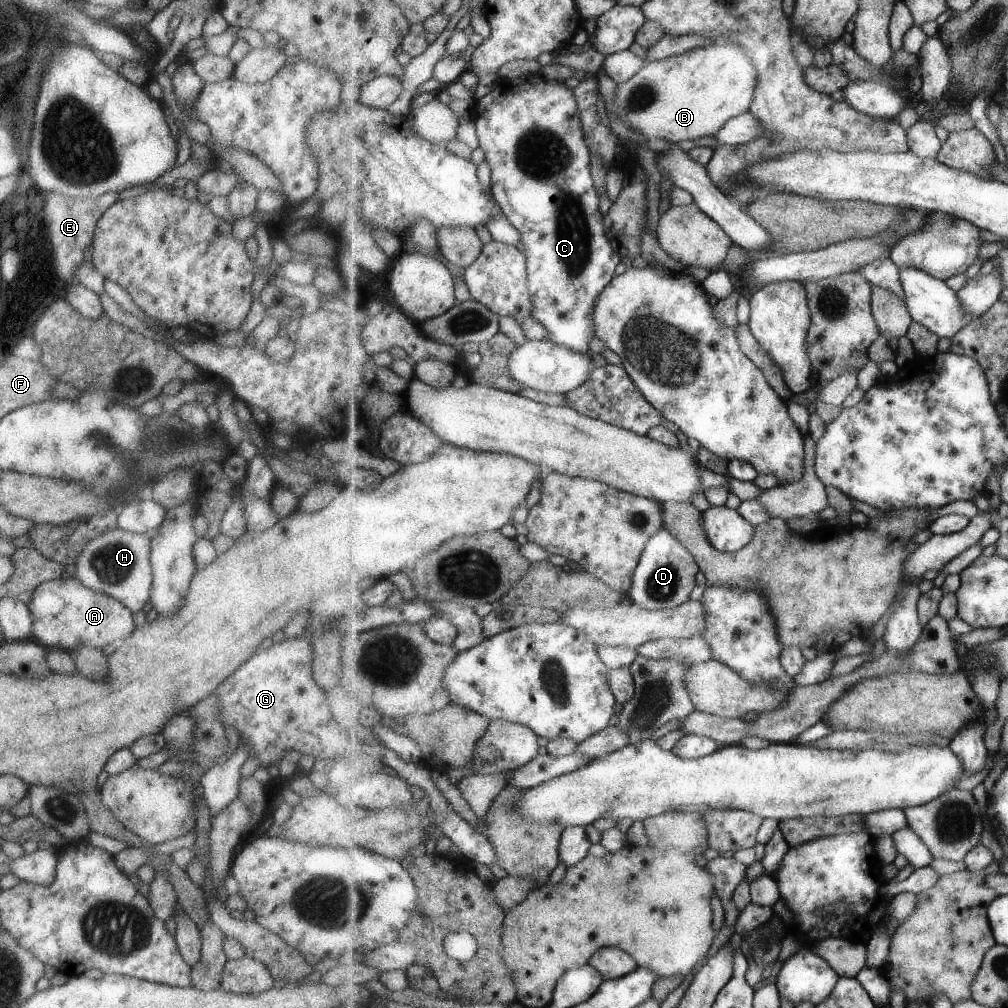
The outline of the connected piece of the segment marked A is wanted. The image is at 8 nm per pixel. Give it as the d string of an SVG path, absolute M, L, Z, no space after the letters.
M75 576L67 579L53 579L38 584L33 589L31 600L26 605L32 616L30 638L47 649L61 649L69 652L78 645L101 649L107 644L119 644L123 638L135 629L131 617L132 612L126 606L123 606L112 596L84 587Z

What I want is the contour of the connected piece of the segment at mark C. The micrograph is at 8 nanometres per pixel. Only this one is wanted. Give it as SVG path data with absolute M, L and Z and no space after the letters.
M536 72L527 77L515 77L513 79L498 77L494 80L491 90L486 95L478 99L475 98L475 100L477 109L475 131L479 138L479 146L486 152L486 161L492 168L492 194L499 204L501 212L522 234L522 243L525 246L528 262L528 287L534 304L532 316L547 327L550 334L549 340L567 345L577 352L592 354L589 351L589 344L591 344L593 336L596 336L593 322L594 304L597 302L599 294L616 277L615 270L621 264L622 255L618 252L617 247L612 244L610 237L607 236L604 215L599 210L599 191L592 172L592 158L586 132L583 128L582 112L578 105L578 98L575 96L574 90L567 88L565 83L548 81Z

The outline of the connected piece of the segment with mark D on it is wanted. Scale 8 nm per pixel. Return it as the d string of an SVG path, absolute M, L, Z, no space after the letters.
M667 526L661 527L641 555L635 569L634 583L628 592L633 603L647 610L672 609L681 606L691 598L695 588L695 576L700 568L695 557L683 546L683 543L672 534Z

